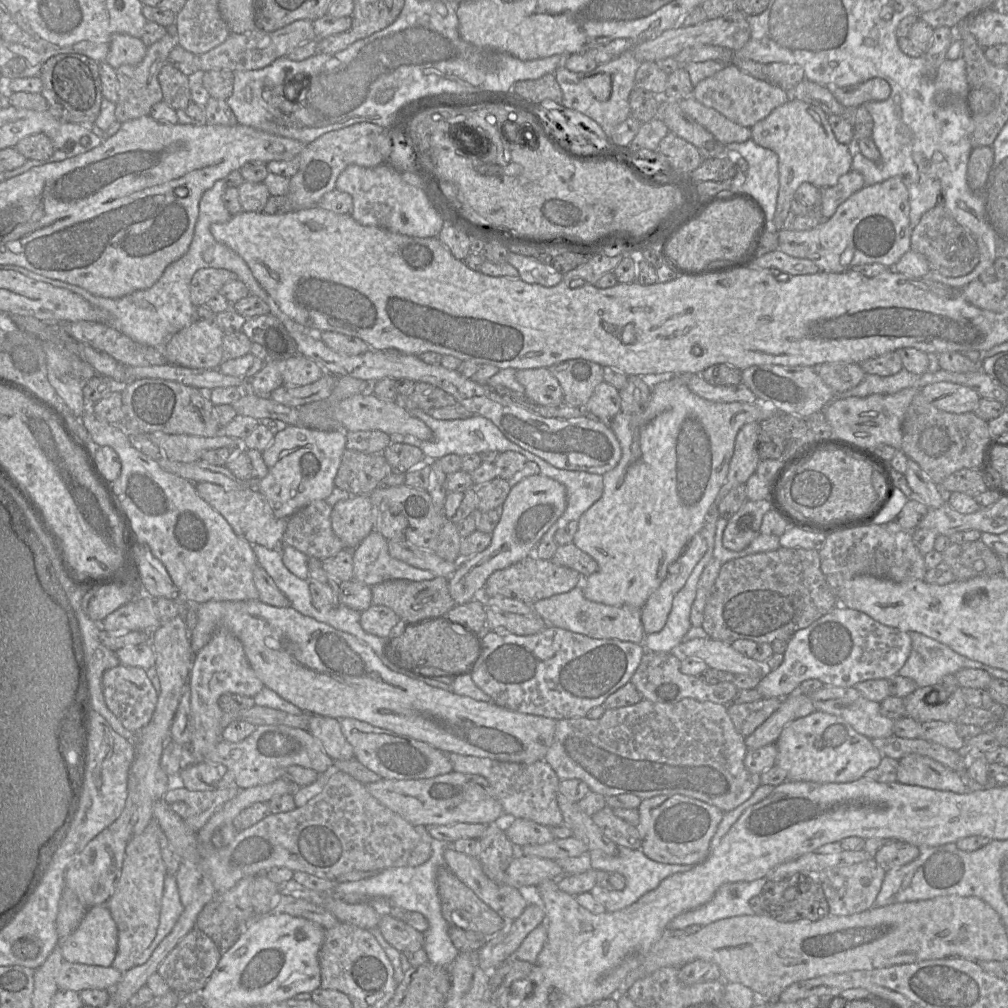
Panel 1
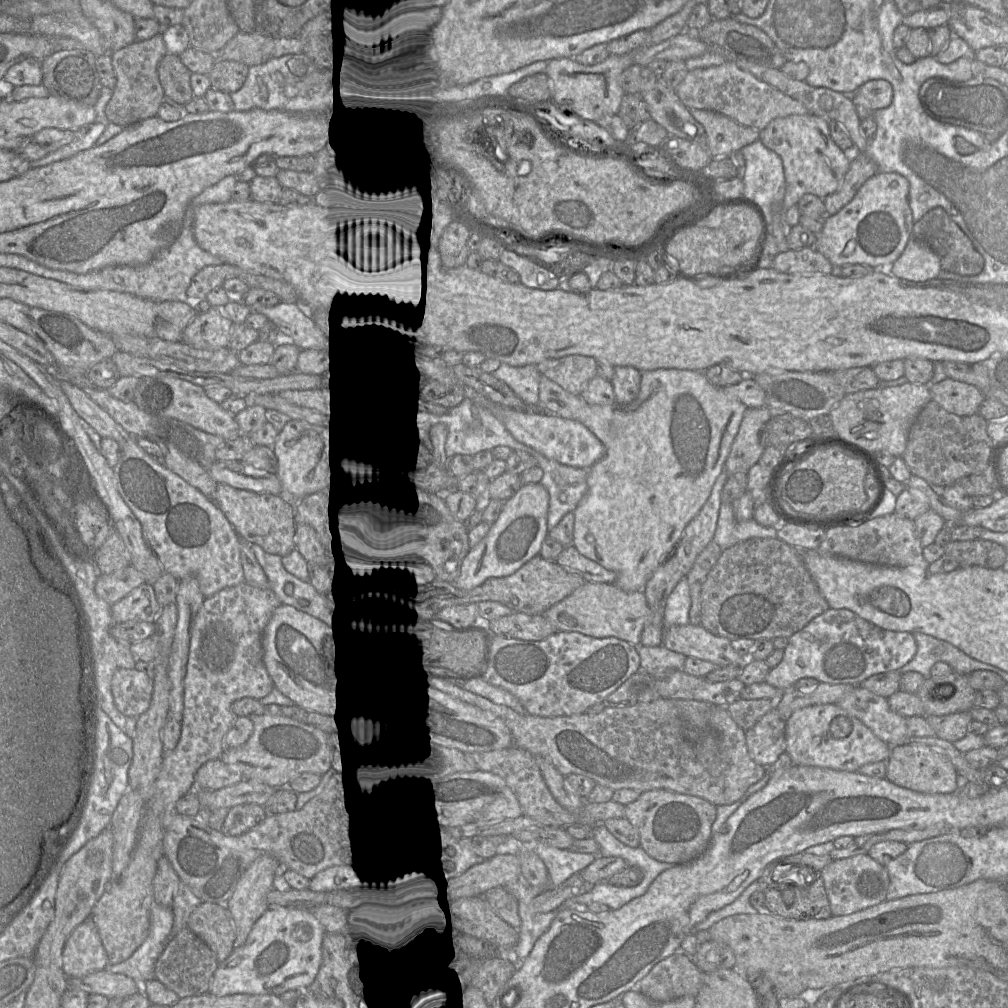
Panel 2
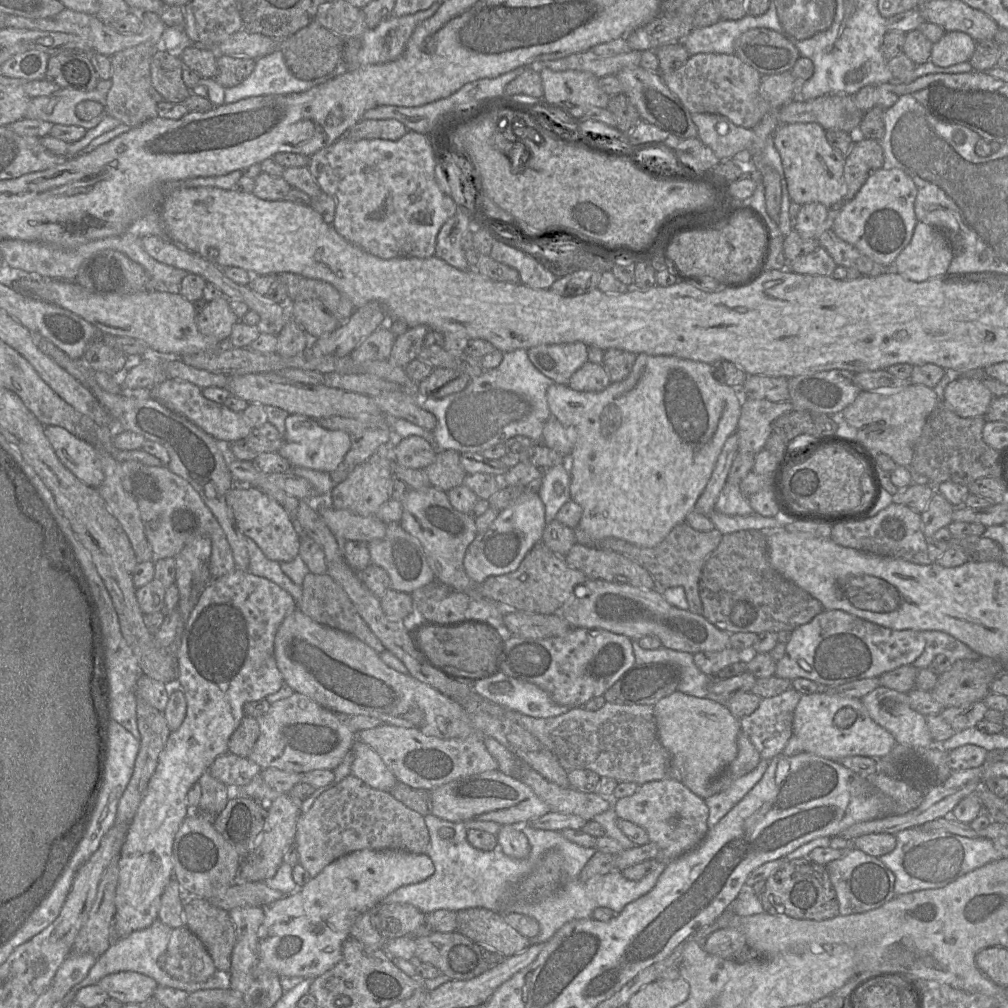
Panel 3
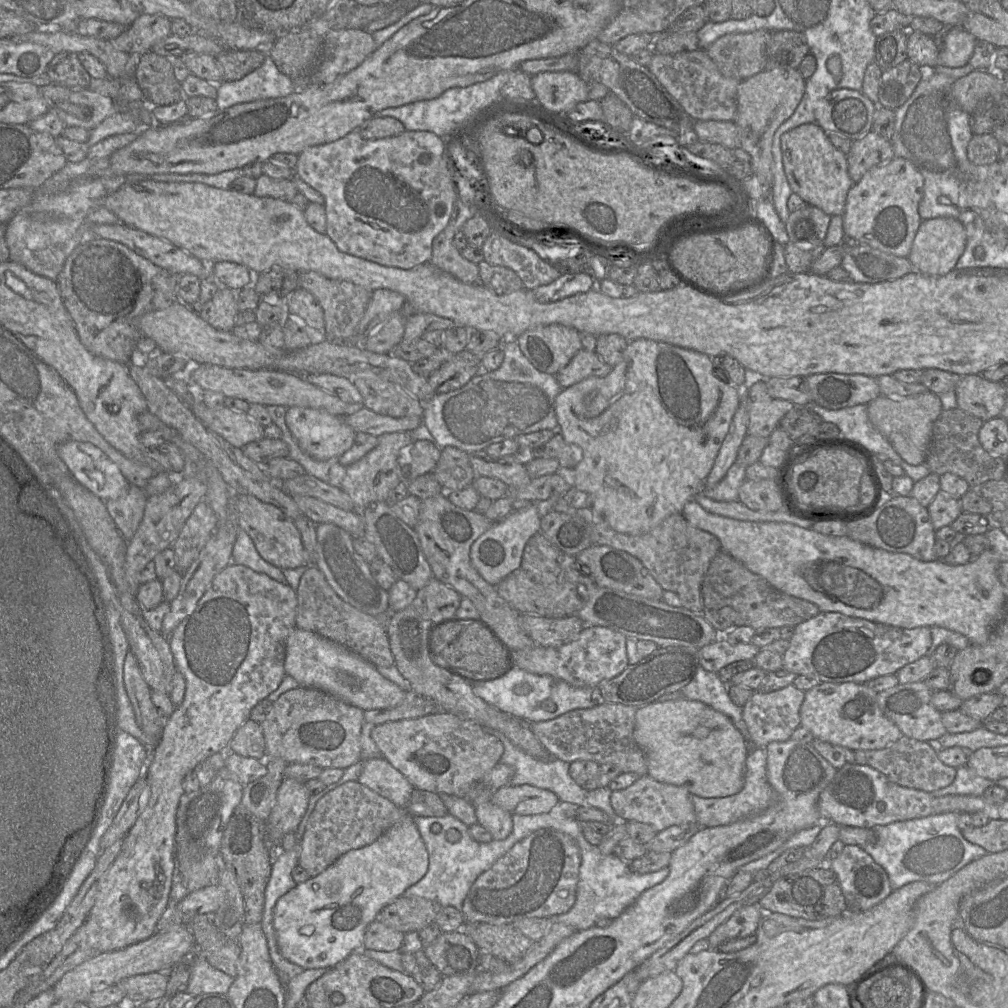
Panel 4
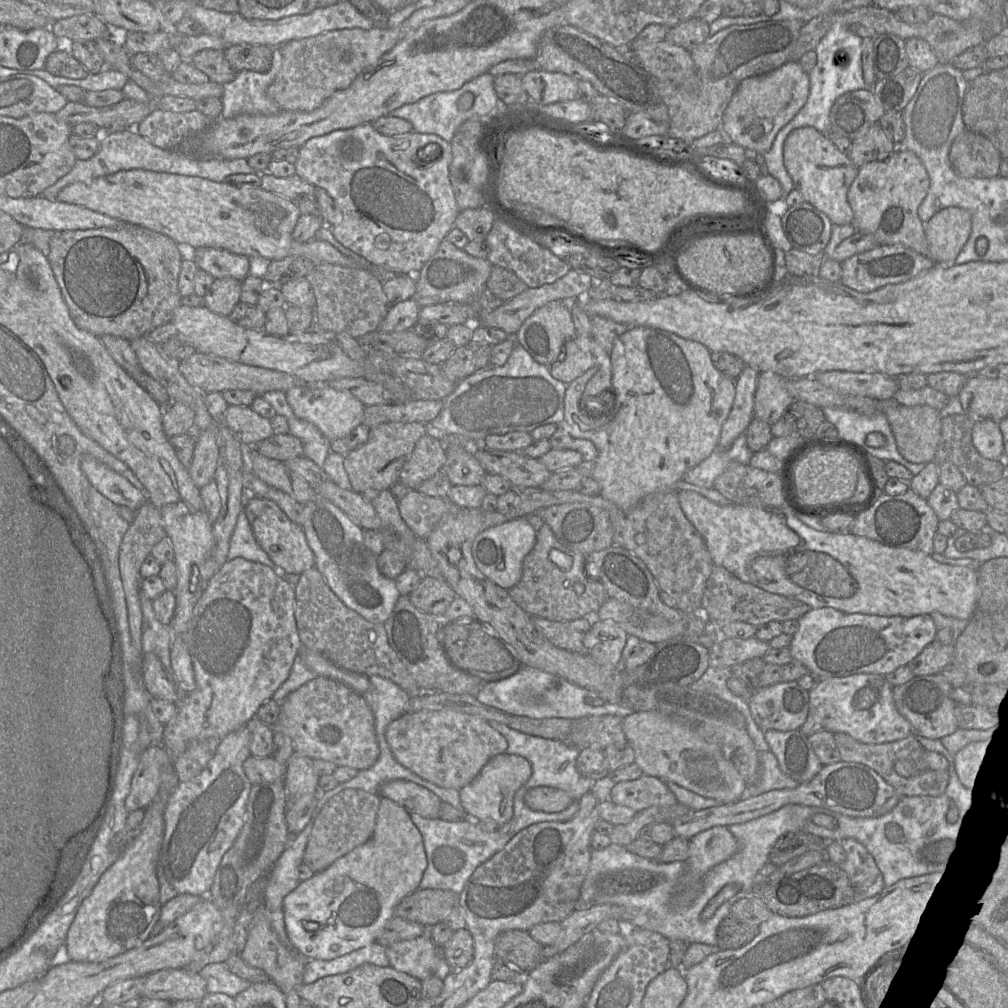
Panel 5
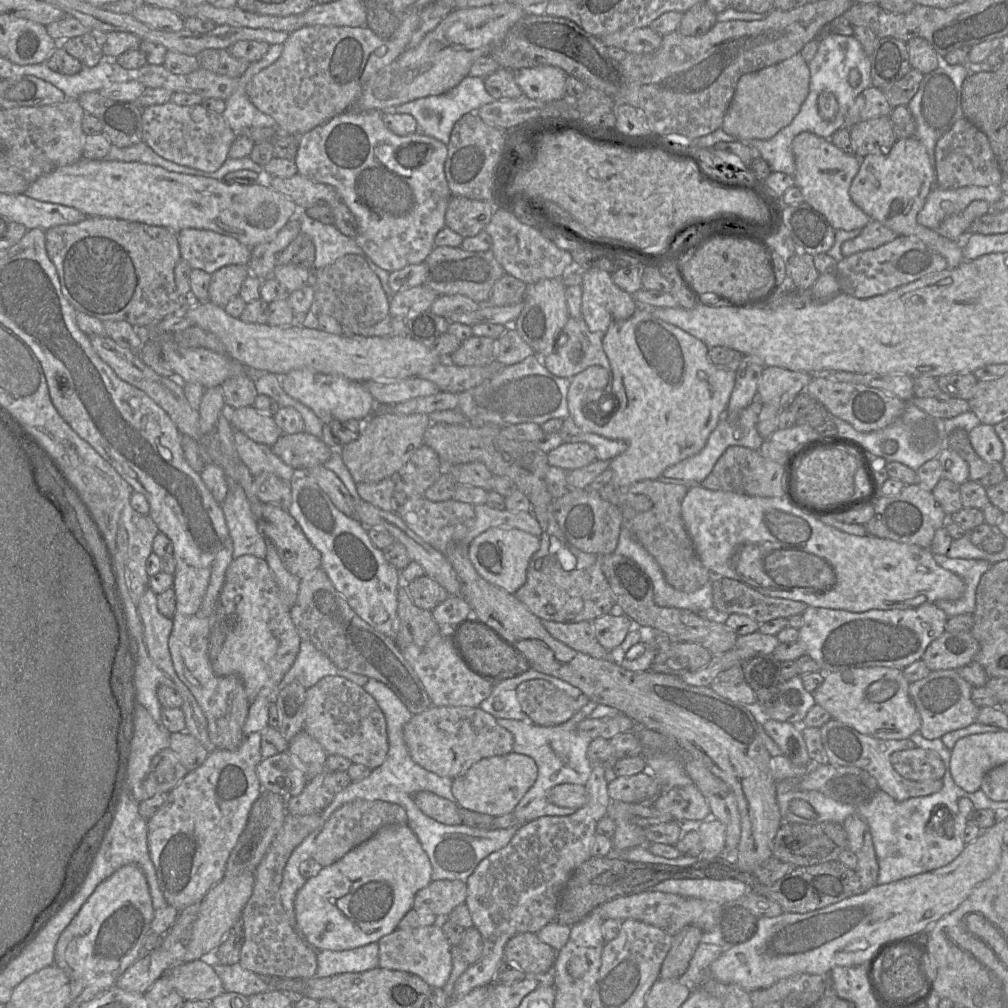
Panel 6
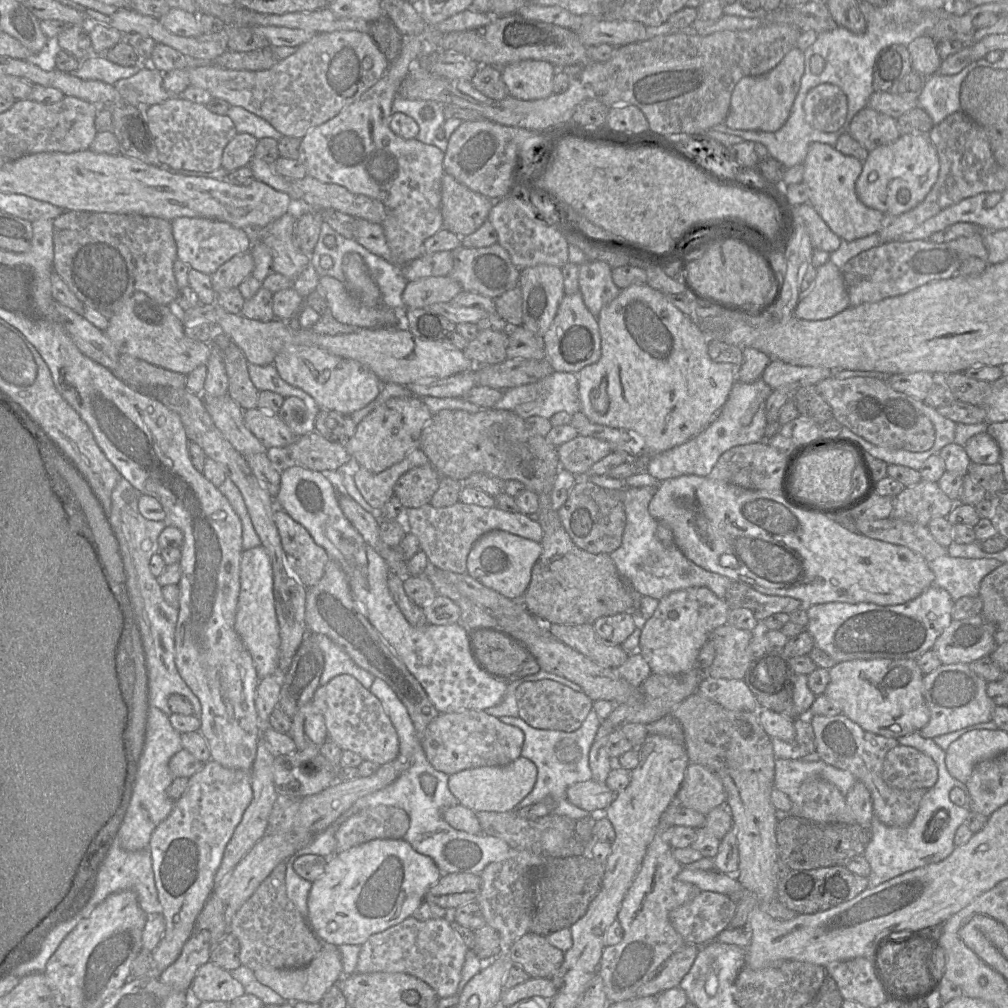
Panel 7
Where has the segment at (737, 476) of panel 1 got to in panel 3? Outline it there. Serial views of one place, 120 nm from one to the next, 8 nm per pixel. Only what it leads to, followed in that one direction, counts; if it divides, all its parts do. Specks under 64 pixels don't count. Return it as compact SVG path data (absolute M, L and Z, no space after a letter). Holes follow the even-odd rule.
M743 397L738 421L739 452L757 455L765 448L772 434L772 423L785 413L794 410L790 401L771 402L766 399Z

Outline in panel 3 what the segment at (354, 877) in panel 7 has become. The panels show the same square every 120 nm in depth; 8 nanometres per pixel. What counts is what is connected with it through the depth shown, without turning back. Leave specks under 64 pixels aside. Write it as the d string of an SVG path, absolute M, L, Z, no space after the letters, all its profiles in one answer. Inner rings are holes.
M363 849L334 860L304 886L265 908L259 939L261 964L280 977L314 979L322 975L341 960L342 944L350 937L350 929L357 916L380 904L399 887L424 881L434 870L434 864L426 853L414 854L402 850Z

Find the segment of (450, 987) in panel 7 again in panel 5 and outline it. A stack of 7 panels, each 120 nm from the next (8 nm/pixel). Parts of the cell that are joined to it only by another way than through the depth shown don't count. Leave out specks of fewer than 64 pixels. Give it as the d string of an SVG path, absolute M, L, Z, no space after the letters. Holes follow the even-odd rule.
M428 935L401 940L386 947L389 966L420 981L435 974L440 950Z

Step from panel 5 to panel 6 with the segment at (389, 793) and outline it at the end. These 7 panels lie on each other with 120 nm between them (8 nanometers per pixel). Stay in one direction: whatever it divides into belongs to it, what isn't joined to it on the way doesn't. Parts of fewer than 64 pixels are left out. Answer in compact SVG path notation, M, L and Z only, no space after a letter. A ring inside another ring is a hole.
M420 791L414 796L417 807L427 816L445 825L462 824L459 806L432 792Z

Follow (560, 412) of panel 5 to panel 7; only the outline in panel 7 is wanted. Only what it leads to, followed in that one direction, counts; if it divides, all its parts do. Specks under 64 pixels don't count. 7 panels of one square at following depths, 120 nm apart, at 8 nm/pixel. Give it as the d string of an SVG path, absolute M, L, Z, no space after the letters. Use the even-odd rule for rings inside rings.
M553 372L535 383L509 388L504 390L502 398L493 408L514 412L524 420L533 416L551 419L561 411L572 415L581 410L578 376L570 372Z

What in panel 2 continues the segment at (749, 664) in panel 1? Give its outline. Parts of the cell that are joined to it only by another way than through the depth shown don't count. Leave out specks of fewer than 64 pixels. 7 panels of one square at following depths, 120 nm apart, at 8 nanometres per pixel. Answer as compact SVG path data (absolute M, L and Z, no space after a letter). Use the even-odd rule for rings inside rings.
M689 623L666 629L662 645L687 657L710 661L718 667L739 665L743 668L747 659L735 651L731 640L712 634L701 624Z

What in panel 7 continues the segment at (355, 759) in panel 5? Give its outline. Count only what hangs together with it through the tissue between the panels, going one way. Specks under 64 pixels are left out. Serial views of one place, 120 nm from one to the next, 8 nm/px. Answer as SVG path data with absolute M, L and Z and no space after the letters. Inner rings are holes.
M341 674L332 678L327 684L320 685L311 702L324 717L328 738L343 751L353 751L363 760L379 765L392 761L399 754L396 729L381 702L353 676Z

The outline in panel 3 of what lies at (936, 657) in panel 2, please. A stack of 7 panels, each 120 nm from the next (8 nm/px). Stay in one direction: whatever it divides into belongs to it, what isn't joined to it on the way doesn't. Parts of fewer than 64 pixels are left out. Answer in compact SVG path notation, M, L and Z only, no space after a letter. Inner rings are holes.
M934 630L922 632L926 646L922 654L912 663L917 669L928 668L933 659L943 654L952 662L958 660L978 660L982 656L953 636Z

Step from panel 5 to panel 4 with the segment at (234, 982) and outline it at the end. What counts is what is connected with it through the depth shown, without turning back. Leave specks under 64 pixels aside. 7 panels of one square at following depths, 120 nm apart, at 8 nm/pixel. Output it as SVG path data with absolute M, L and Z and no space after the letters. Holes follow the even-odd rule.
M200 955L190 962L190 977L186 992L194 997L200 994L228 993L234 977L214 968Z

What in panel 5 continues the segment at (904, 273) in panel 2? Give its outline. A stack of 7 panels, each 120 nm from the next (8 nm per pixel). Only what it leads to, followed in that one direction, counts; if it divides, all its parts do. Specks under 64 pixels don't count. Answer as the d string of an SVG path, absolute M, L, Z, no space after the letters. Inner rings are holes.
M959 207L937 212L925 224L928 257L937 266L950 266L965 246L972 228L971 214Z

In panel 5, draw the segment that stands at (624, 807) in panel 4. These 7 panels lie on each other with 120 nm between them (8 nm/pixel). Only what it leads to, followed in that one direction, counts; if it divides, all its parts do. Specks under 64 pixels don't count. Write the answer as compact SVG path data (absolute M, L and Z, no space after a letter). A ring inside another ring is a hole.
M645 774L635 780L616 783L611 790L610 800L636 812L652 806L670 807L678 803L664 781Z

